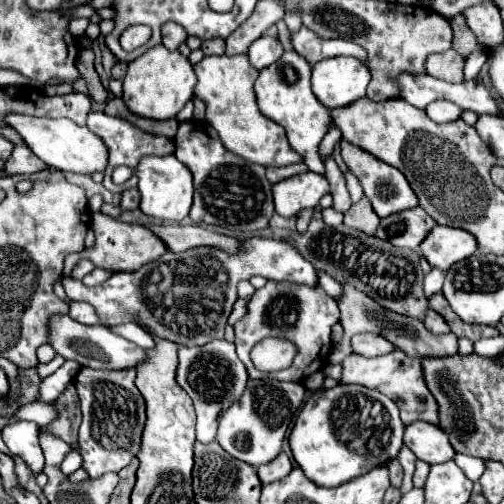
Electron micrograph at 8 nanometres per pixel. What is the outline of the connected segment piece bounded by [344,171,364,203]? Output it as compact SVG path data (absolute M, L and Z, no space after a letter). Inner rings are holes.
M344 171L344 179L346 179L346 186L352 203L358 202L364 195L363 189L358 179L352 175L352 171Z

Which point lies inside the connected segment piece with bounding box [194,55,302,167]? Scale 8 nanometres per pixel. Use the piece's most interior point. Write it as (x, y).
(225, 83)

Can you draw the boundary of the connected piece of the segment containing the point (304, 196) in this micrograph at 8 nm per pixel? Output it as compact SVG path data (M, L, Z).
M312 171L294 175L290 179L272 185L276 213L290 219L304 209L314 209L322 195L328 193L328 181L324 175Z

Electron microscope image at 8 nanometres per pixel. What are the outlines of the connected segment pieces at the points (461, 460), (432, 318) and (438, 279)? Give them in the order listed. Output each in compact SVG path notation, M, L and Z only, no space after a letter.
M456 453L454 463L464 471L464 475L466 475L470 481L478 481L480 475L484 473L484 459L478 459L478 457L470 457L470 455L460 455L460 453Z
M428 309L428 315L424 317L424 325L432 333L448 333L450 331L450 327L446 325L446 321L436 311L432 311L432 309Z
M432 269L432 271L424 277L424 295L426 295L426 299L430 299L436 291L442 289L444 275L446 275L446 273L440 271L440 269Z

